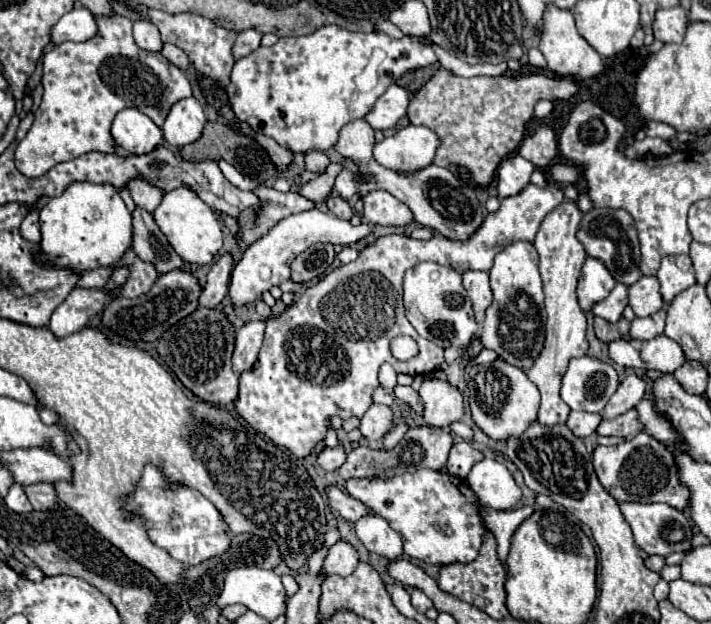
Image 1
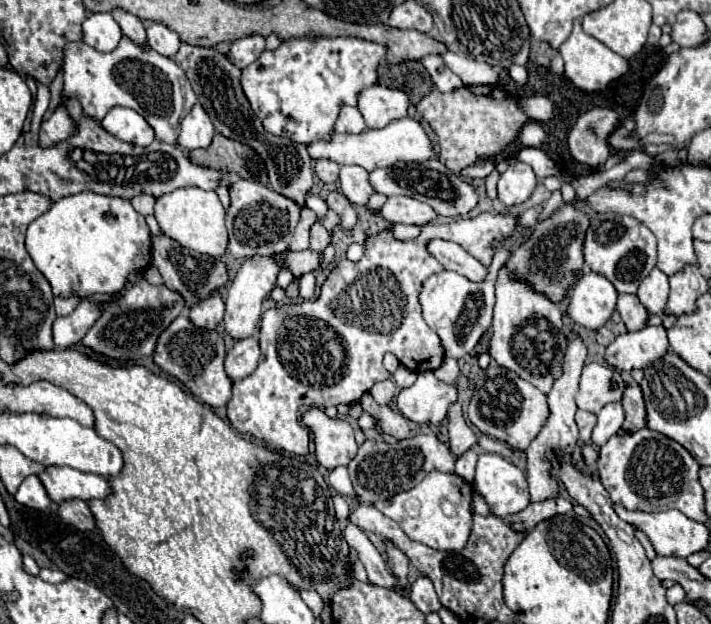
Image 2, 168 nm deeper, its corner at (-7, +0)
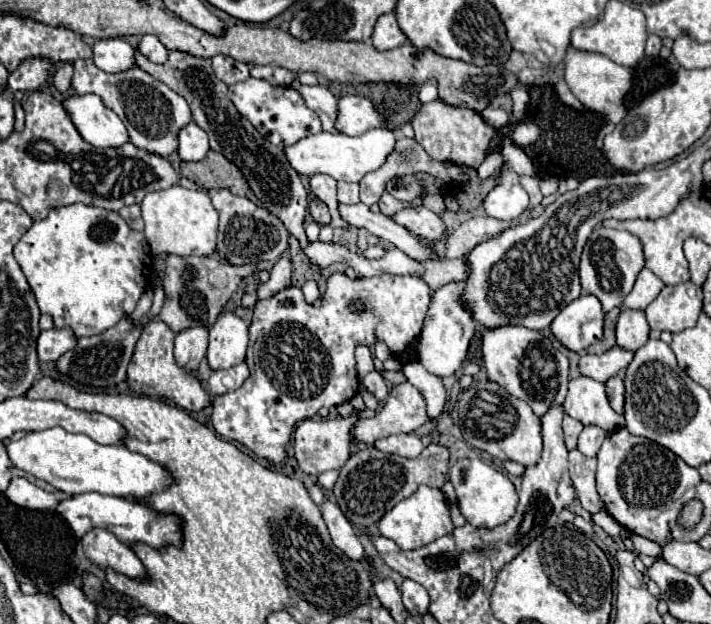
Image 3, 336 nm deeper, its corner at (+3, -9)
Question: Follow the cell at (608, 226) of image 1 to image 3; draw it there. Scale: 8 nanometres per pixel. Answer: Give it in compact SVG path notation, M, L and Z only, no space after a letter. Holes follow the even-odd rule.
M596 225L590 239L584 245L584 253L580 259L580 281L582 291L594 295L602 303L602 311L608 313L612 307L620 307L624 297L632 291L636 275L644 269L644 253L640 241L628 231L606 229L604 225Z

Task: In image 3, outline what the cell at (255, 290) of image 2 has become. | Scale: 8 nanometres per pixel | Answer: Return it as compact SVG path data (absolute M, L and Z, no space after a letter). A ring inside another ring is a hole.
M224 311L210 329L208 341L208 365L210 369L230 369L244 361L248 345L248 325L236 317L234 311Z

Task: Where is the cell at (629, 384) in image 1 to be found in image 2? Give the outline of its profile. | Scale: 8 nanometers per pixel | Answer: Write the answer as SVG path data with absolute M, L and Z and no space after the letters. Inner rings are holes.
M614 402L614 404L606 404L600 412L598 412L598 424L594 428L592 434L592 442L596 446L602 446L608 442L610 436L614 436L624 422L624 406L622 402Z

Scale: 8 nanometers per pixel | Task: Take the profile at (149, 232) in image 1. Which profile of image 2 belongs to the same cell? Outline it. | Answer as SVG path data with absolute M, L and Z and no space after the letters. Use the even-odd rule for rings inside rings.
M166 234L152 236L152 266L160 270L164 284L170 286L170 290L178 290L186 298L188 306L196 306L198 302L202 302L202 298L208 298L212 292L216 292L228 282L226 268L220 260L202 256L194 250L186 250Z

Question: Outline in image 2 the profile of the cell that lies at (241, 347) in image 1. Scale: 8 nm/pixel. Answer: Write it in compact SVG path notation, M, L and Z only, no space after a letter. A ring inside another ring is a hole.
M256 336L238 340L226 356L226 374L232 380L242 380L256 370L258 358L260 358L260 346Z

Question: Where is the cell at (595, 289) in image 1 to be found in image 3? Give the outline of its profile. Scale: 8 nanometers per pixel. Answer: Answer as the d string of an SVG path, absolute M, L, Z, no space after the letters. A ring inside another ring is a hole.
M580 295L552 321L552 335L570 351L582 353L602 339L604 313L594 295Z

